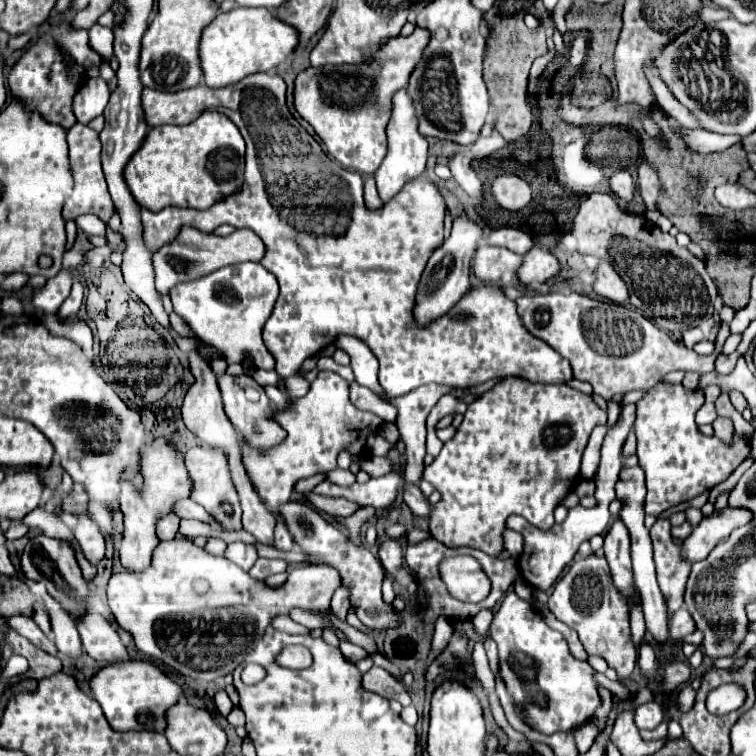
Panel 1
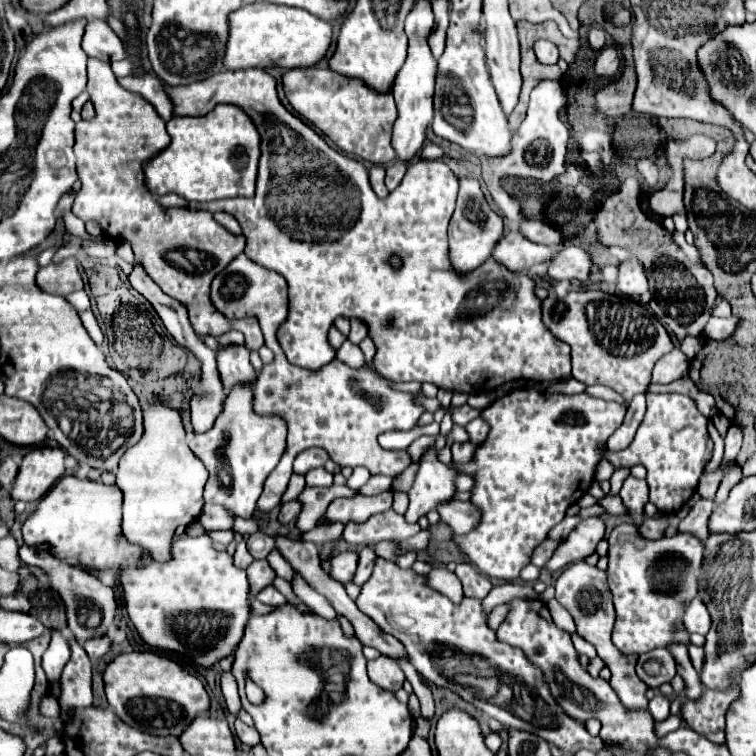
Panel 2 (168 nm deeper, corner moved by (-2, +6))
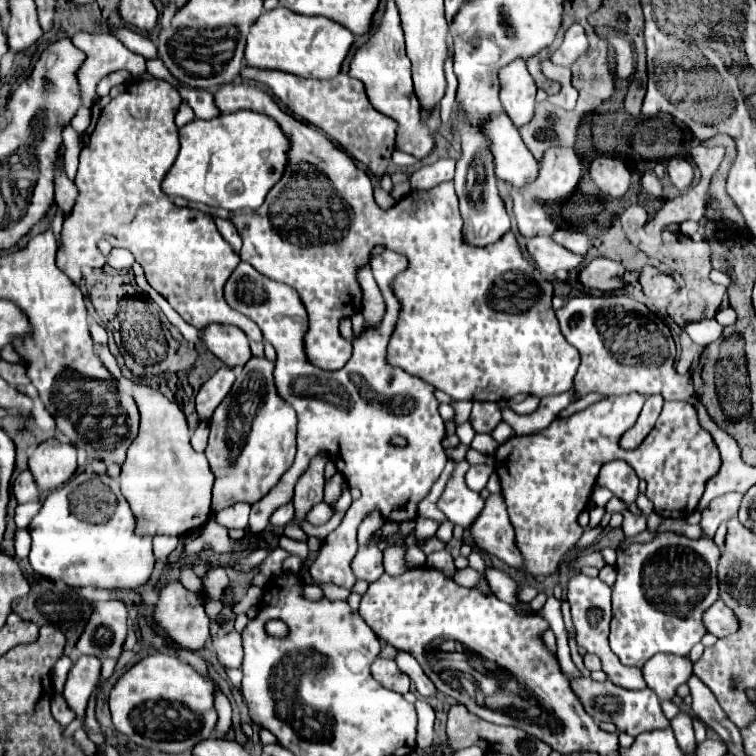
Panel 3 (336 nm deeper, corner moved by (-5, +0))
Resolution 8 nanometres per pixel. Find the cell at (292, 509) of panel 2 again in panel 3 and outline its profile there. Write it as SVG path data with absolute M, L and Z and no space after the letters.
M315 456L309 464L309 470L299 478L297 486L295 486L295 496L293 496L293 504L297 510L297 518L305 518L305 514L311 510L311 506L323 502L323 468L327 464L327 458Z

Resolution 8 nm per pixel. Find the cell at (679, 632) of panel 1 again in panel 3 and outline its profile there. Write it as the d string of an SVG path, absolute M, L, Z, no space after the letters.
M717 600L705 612L705 628L707 628L707 632L715 634L717 638L725 638L725 636L737 632L739 620L737 620L735 612L729 606L725 606L723 600Z

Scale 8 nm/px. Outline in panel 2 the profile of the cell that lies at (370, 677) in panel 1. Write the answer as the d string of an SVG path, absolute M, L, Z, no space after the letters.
M380 656L376 660L370 660L368 662L368 676L370 676L370 680L374 684L378 684L380 688L390 690L390 692L400 690L402 688L402 682L406 680L404 678L404 672L388 656Z

